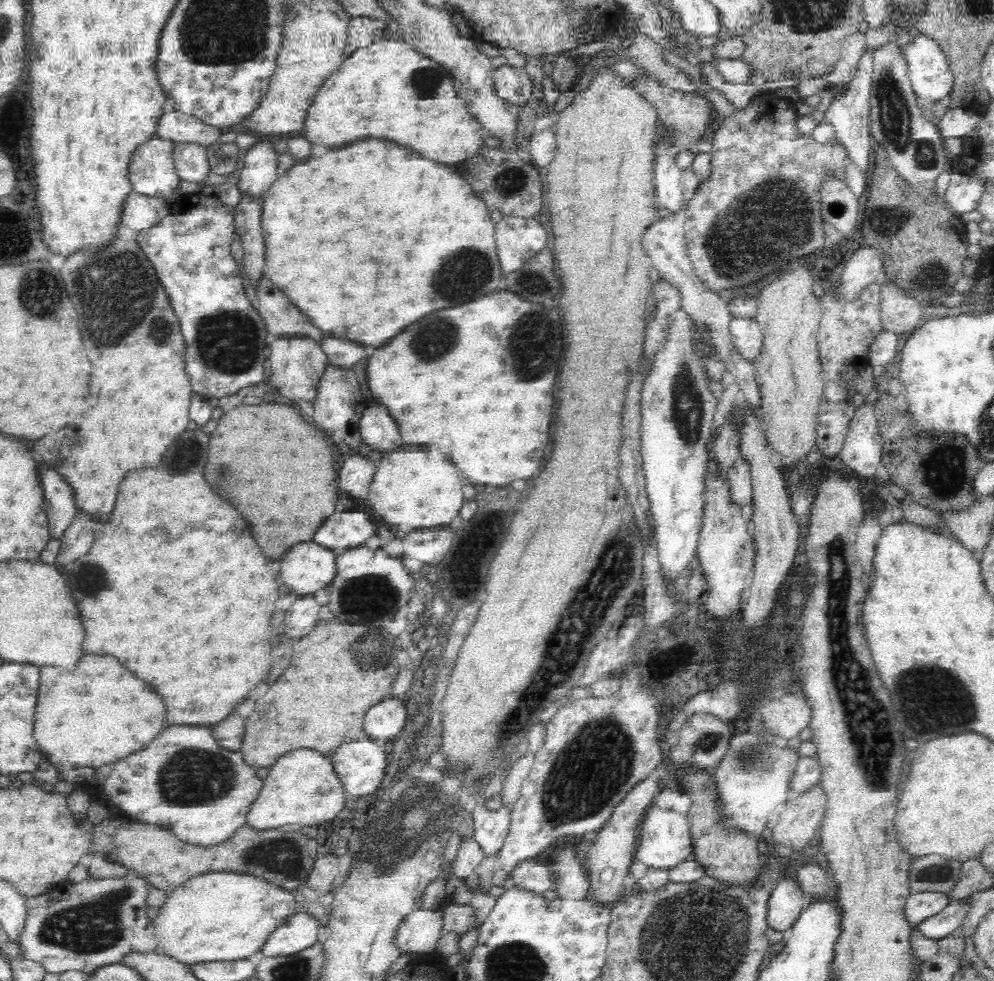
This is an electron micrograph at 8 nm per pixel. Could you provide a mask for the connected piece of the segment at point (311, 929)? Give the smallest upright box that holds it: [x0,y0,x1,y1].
[261,912,319,957]

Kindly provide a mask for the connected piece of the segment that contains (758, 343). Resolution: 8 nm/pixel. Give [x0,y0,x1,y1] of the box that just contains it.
[730,318,764,363]

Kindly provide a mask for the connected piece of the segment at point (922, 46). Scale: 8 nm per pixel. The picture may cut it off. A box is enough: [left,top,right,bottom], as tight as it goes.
[906,34,954,108]

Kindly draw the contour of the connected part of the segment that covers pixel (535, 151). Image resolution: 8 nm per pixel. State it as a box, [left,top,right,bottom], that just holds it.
[529,116,557,167]

